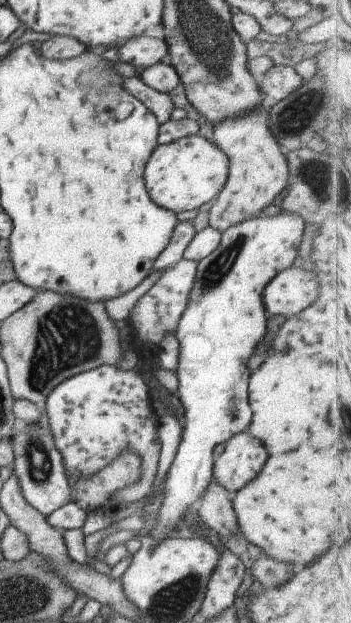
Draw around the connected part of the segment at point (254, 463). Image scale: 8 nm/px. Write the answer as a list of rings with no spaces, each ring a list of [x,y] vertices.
[[[239,433],[226,442],[222,455],[215,461],[213,479],[234,497],[237,491],[258,477],[266,459],[266,449],[256,437]]]

